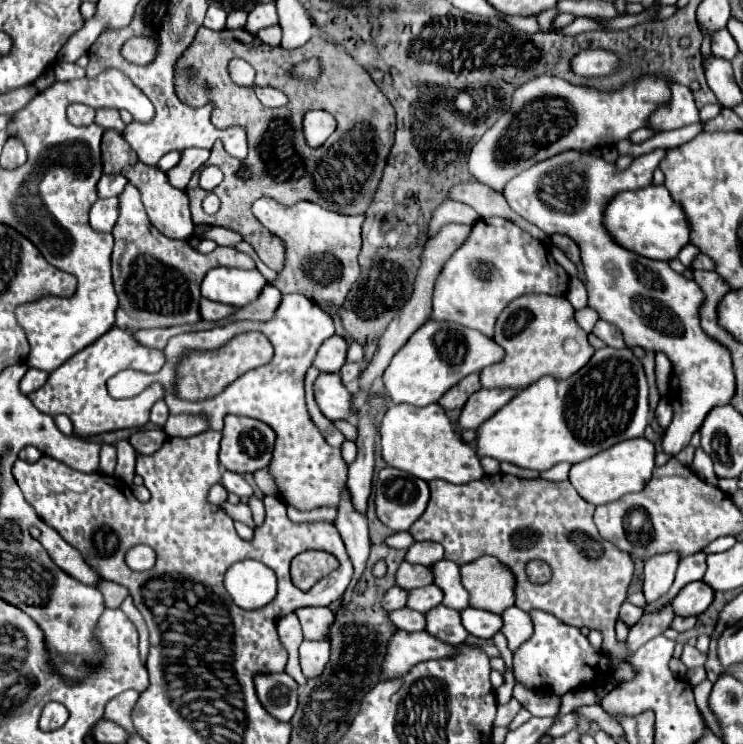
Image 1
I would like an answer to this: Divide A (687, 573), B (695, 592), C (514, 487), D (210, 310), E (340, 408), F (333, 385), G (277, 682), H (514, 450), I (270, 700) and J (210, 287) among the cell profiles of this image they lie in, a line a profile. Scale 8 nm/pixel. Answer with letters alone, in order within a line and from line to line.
A
B
C
D
E F
G I
H
J

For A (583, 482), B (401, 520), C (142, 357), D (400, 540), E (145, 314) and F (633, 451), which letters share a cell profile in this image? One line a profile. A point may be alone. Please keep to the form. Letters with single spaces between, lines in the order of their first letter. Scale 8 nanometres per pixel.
A F
B
C
D
E

